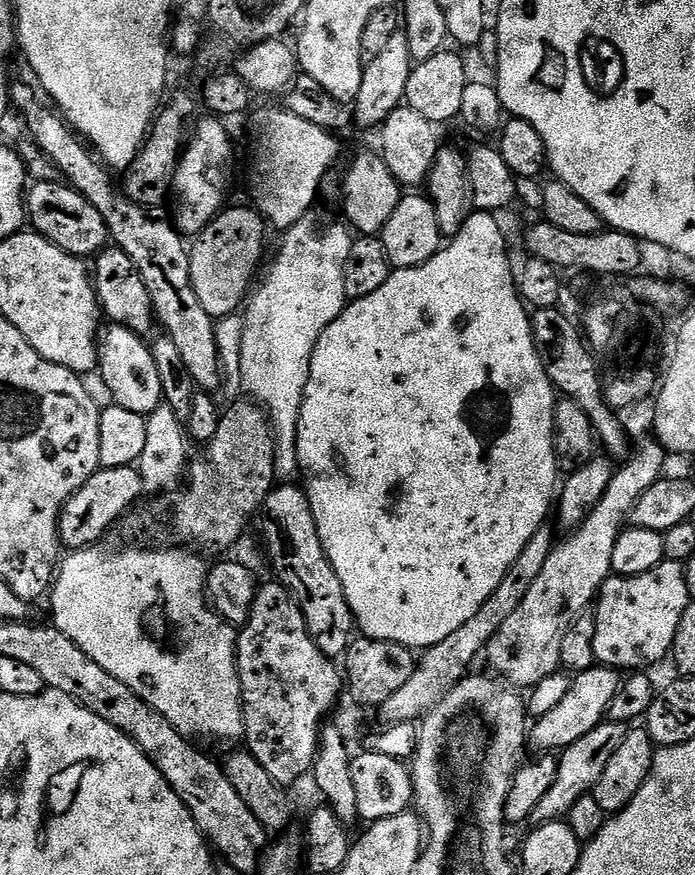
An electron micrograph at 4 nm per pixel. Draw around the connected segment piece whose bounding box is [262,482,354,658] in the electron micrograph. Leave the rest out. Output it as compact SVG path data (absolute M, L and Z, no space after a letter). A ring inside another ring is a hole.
M292 482L281 483L264 499L262 516L268 519L264 524L268 556L276 571L275 579L284 585L302 610L318 650L327 656L340 658L354 639L354 617L346 602L342 582L338 582L338 574L334 574L334 566L330 566L322 540L318 538L318 528L304 489L294 485Z

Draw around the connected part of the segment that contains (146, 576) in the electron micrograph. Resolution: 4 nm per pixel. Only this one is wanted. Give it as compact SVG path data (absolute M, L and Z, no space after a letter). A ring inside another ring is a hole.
M144 546L148 548L128 548L125 552L99 552L99 547L81 548L72 550L63 557L62 567L50 589L50 600L52 604L51 623L66 638L70 638L94 662L102 666L114 678L126 682L134 694L138 694L158 714L165 716L185 738L197 738L196 736L213 736L216 740L232 740L244 735L244 703L240 697L240 679L236 673L236 637L237 633L213 609L210 607L209 597L206 595L209 565L204 565L203 555L192 550L185 550L180 546Z

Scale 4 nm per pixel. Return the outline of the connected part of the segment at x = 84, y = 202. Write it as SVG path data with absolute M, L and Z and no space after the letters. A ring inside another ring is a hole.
M67 182L33 183L26 192L26 216L35 231L71 256L92 258L109 247L110 235L102 214L94 210L87 198Z

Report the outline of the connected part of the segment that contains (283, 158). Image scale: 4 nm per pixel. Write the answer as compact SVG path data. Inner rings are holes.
M287 107L264 108L261 112L253 111L252 132L256 137L252 144L256 147L256 185L252 192L256 195L254 207L269 225L279 230L293 228L299 220L305 219L320 192L320 184L327 172L333 171L336 159L340 156L340 144L335 135L322 126L314 126L314 122L306 122L306 118L298 118L298 114L289 112Z

